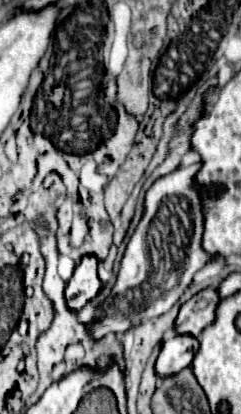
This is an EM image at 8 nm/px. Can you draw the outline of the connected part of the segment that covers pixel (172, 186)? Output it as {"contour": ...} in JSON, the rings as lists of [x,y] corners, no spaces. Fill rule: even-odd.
{"contour":[[[195,162],[187,168],[175,170],[159,178],[145,196],[145,214],[139,222],[135,234],[127,244],[127,252],[121,260],[121,270],[117,284],[111,290],[109,298],[101,306],[101,318],[91,322],[95,326],[95,338],[105,338],[127,330],[131,322],[143,318],[155,318],[171,310],[171,306],[181,298],[181,294],[193,282],[193,276],[217,256],[203,250],[203,200],[219,192],[219,186],[209,186],[207,192],[203,186],[195,184],[195,176],[201,170],[201,162]],[[177,222],[181,228],[177,230]]]}

